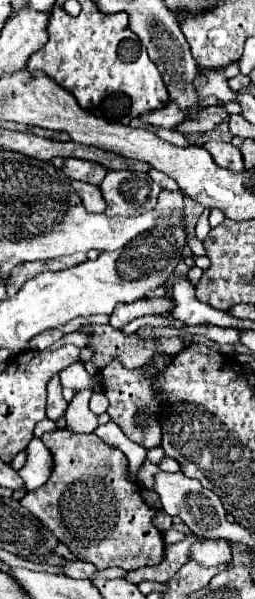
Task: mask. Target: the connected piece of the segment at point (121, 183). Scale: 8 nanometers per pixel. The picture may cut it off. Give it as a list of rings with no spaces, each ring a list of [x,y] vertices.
[[[134,170],[108,172],[100,184],[108,216],[138,216],[156,206],[162,188],[146,174]]]

